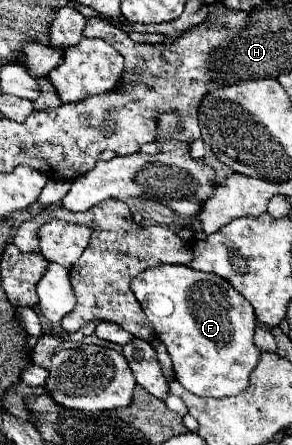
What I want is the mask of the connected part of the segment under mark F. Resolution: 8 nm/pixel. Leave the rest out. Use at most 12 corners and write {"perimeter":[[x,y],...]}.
{"perimeter":[[158,265],[130,289],[198,397],[248,387],[260,359],[230,283]]}

